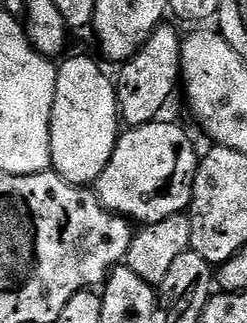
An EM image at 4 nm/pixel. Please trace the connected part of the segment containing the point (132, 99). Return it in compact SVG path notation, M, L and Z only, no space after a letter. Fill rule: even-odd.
M163 23L148 35L148 39L136 51L134 57L121 62L122 69L116 73L118 90L118 116L123 126L135 129L159 120L163 116L162 108L170 101L174 89L180 85L180 50L183 34L178 33L177 24Z

